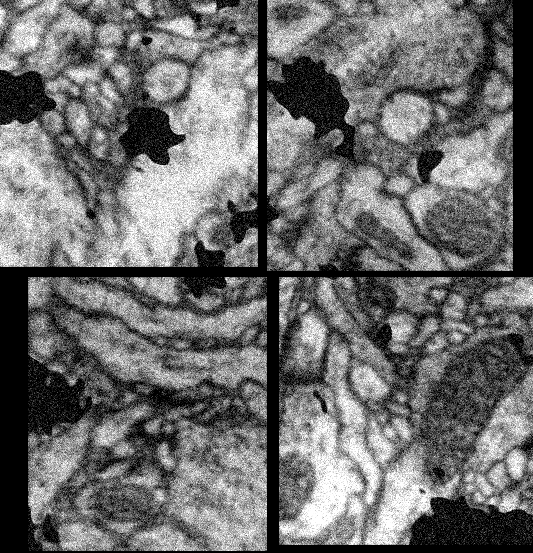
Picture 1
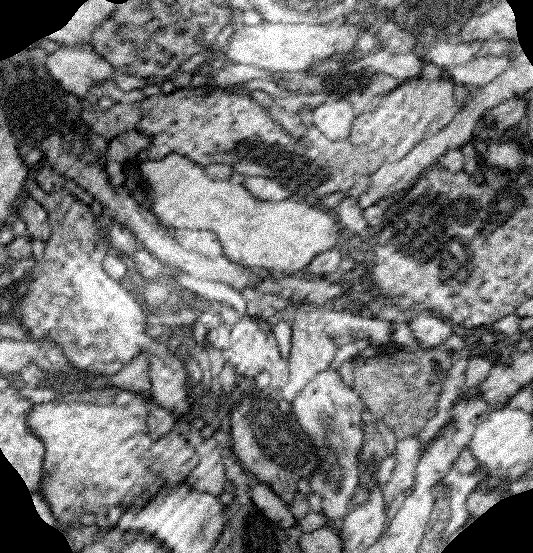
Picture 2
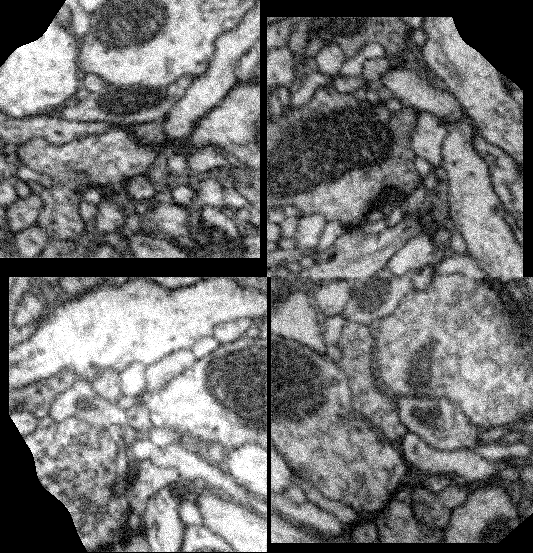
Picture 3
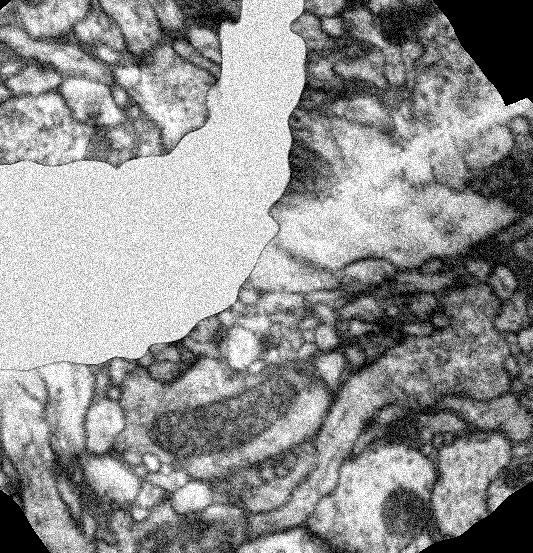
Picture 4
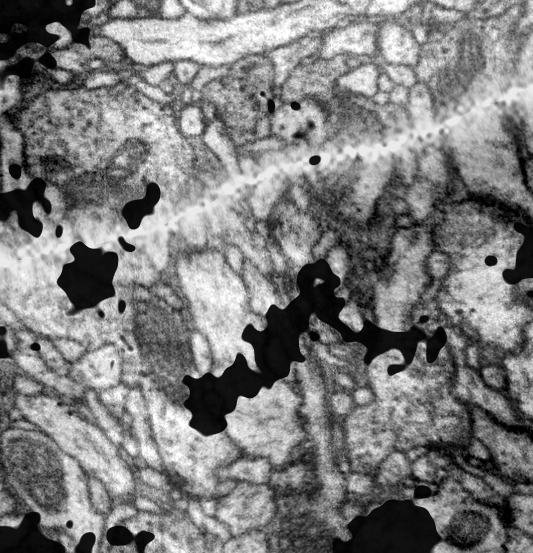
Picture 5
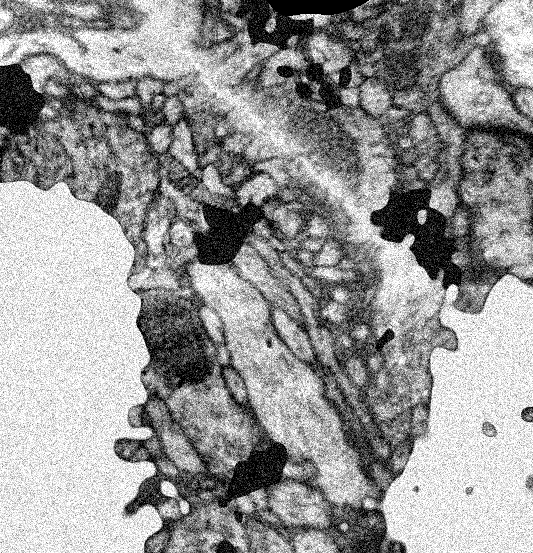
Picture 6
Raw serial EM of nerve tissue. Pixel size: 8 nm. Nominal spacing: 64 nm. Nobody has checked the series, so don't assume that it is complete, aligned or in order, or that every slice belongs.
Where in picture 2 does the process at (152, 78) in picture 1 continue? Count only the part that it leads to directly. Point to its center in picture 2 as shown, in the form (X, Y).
(207, 242)

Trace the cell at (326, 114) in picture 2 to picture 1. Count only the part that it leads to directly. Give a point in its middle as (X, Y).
(407, 117)

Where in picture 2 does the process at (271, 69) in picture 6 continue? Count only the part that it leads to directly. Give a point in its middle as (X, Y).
(364, 526)

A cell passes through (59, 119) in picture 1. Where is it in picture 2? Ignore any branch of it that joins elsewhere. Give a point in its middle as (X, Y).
(21, 247)

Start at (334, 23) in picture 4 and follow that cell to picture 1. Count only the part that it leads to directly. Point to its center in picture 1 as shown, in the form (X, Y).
(399, 184)

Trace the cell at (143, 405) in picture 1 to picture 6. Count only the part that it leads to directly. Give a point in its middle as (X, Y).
(182, 148)

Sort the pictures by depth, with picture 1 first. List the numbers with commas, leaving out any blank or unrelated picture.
1, 3, 4, 6, 5, 2

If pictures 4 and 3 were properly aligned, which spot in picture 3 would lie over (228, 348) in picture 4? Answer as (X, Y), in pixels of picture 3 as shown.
(327, 229)

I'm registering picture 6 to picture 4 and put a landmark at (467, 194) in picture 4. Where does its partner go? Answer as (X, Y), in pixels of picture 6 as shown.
(334, 504)

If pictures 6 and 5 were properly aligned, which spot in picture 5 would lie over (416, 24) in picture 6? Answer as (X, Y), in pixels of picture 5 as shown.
(471, 47)

